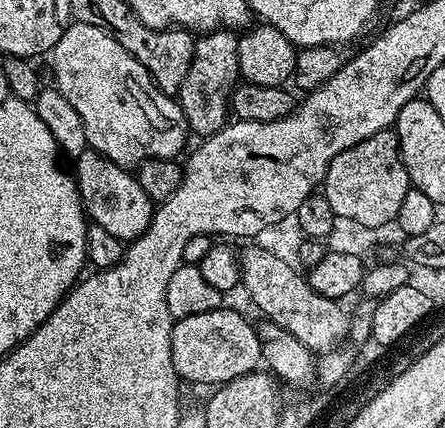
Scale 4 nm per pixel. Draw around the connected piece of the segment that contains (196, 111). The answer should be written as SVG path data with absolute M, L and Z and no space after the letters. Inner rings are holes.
M211 30L209 34L194 39L192 68L188 68L188 76L184 76L184 84L180 84L176 95L176 101L182 107L191 135L215 134L227 125L231 117L230 96L240 82L238 39L239 35L233 30Z

